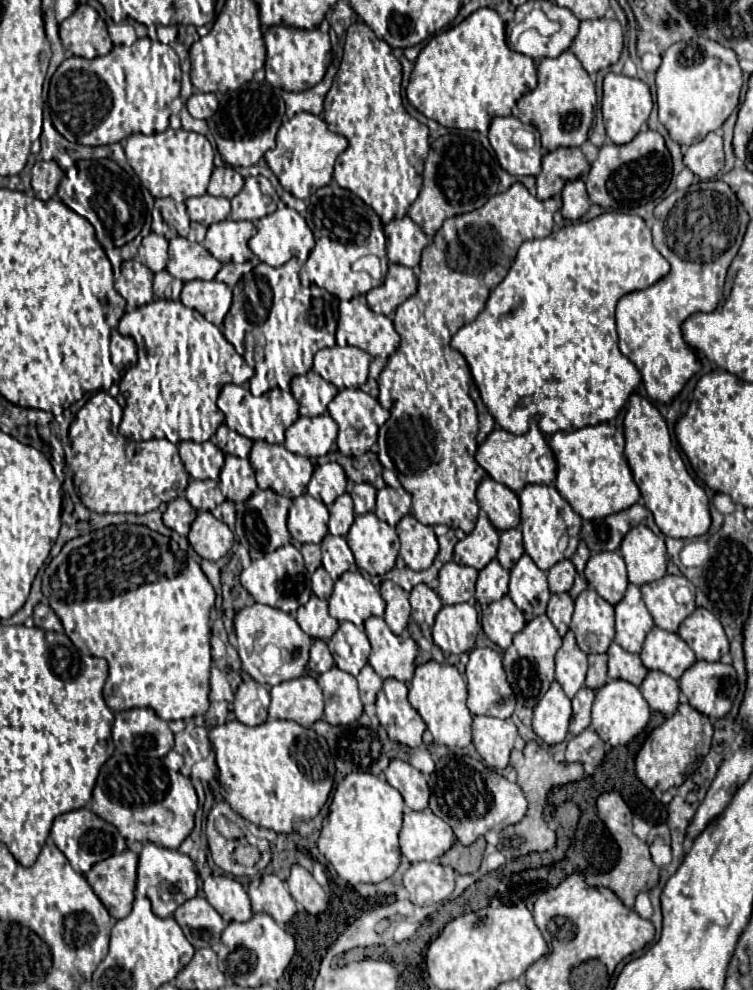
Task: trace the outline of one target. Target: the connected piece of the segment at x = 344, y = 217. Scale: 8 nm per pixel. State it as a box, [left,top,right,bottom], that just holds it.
[301,181,386,299]

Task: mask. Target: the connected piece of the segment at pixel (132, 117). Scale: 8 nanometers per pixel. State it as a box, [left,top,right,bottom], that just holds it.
[48,37,182,145]

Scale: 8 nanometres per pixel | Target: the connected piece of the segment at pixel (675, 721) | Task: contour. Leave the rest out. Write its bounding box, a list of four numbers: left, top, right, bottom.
[636,701,712,791]

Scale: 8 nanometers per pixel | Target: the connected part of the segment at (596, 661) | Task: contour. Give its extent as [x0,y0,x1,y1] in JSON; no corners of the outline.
[586,655,608,689]

